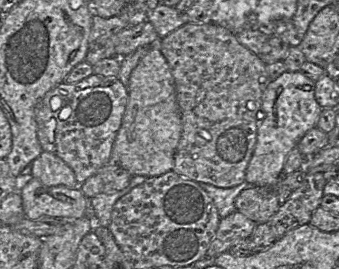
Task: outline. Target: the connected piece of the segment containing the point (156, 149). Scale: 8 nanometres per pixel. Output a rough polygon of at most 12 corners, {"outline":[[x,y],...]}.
{"outline":[[159,48],[133,69],[108,164],[173,170],[183,125]]}

